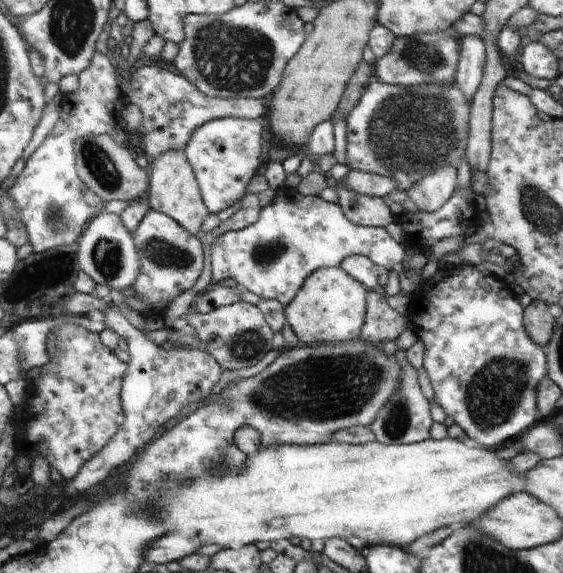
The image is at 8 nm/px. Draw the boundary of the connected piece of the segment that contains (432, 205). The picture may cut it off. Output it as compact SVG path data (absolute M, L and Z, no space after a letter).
M447 163L420 178L406 190L406 194L416 208L430 213L439 210L450 199L456 186L457 168Z

